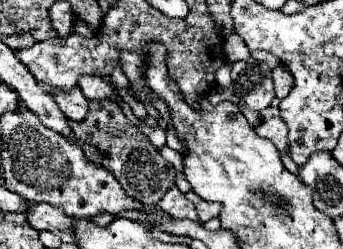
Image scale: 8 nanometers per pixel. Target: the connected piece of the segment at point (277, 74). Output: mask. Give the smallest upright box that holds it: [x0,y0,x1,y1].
[273,64,293,98]

